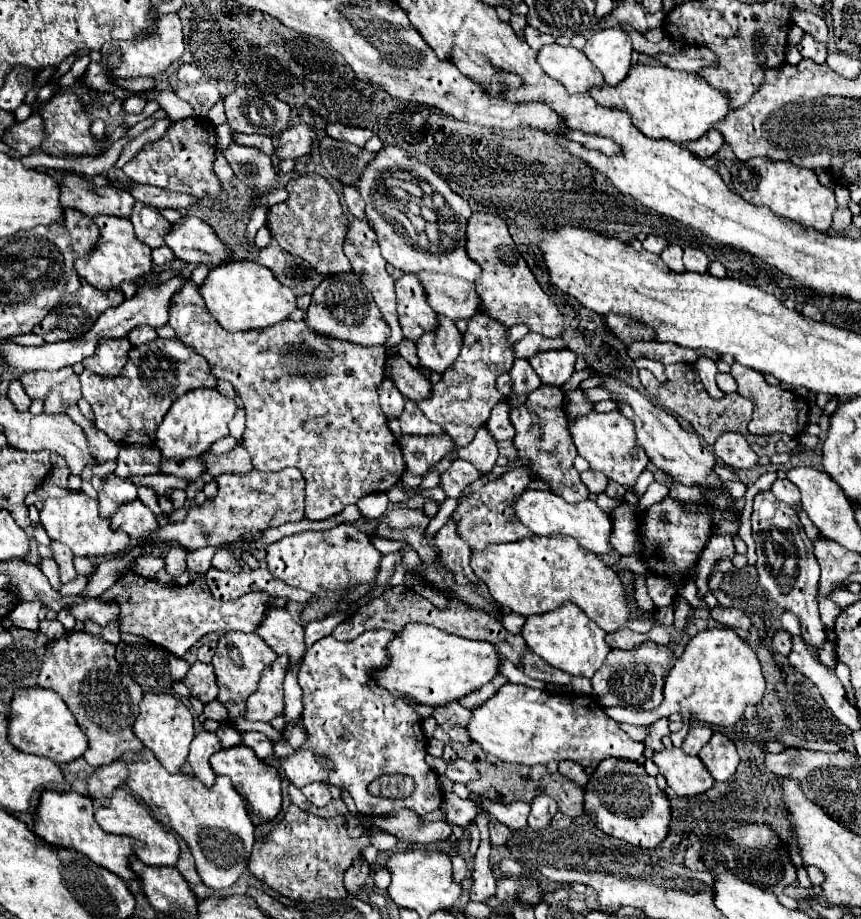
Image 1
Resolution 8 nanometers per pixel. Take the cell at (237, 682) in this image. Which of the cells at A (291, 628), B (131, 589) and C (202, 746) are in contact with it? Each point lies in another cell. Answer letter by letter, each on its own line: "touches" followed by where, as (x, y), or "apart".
A: touches (266, 643)
B: touches (239, 631)
C: apart

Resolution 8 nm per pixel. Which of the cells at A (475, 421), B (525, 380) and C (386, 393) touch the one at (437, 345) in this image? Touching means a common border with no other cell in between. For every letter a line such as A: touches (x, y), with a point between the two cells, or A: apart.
A: touches (457, 356)
B: apart
C: apart

